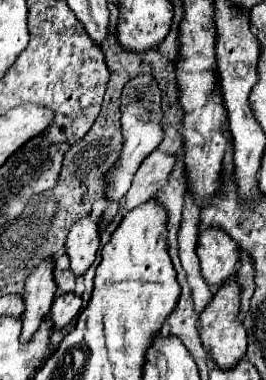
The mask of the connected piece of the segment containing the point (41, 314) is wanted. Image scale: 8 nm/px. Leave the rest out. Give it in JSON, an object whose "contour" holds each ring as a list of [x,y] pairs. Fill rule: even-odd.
{"contour":[[[44,259],[40,265],[34,267],[34,271],[26,277],[26,289],[22,293],[26,301],[26,311],[22,315],[22,341],[30,341],[30,337],[36,333],[42,319],[48,315],[50,305],[56,297],[56,281],[54,281],[54,261]]]}

